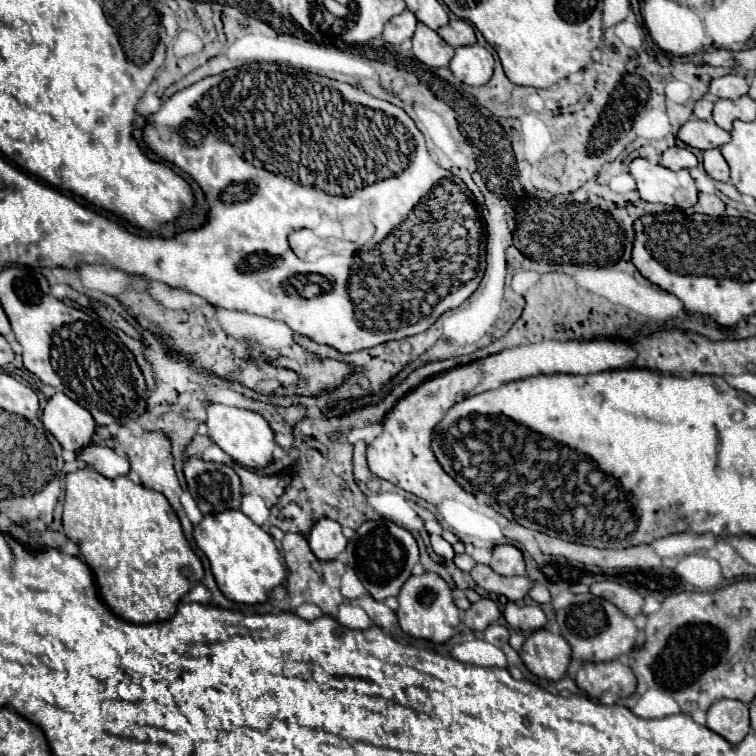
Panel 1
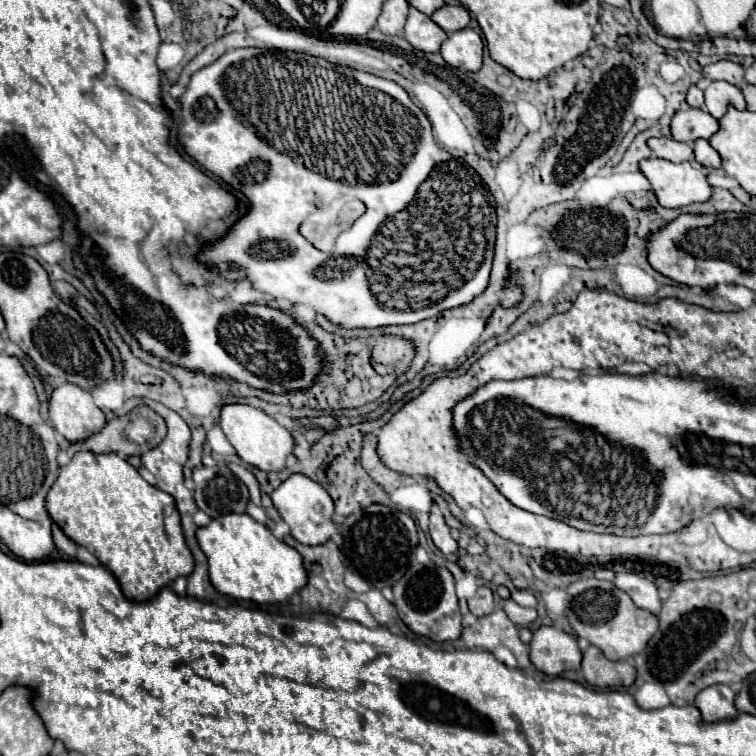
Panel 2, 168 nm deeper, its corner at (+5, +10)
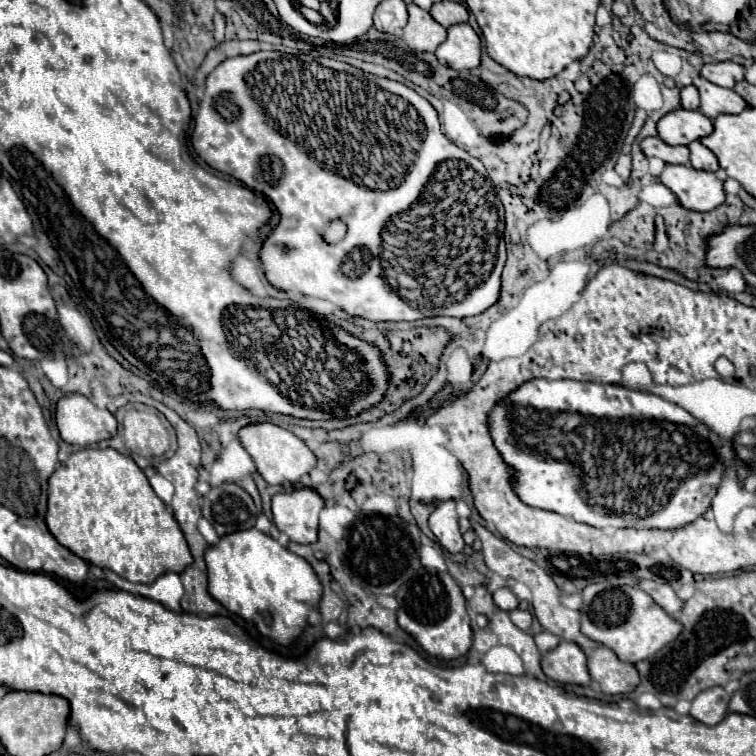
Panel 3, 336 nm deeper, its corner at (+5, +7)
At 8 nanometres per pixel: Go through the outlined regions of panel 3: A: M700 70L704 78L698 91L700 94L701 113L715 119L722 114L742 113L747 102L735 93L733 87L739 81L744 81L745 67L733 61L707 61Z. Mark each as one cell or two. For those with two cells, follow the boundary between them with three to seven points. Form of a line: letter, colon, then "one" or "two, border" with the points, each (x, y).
A: two, border (704, 80), (718, 84), (732, 88)

